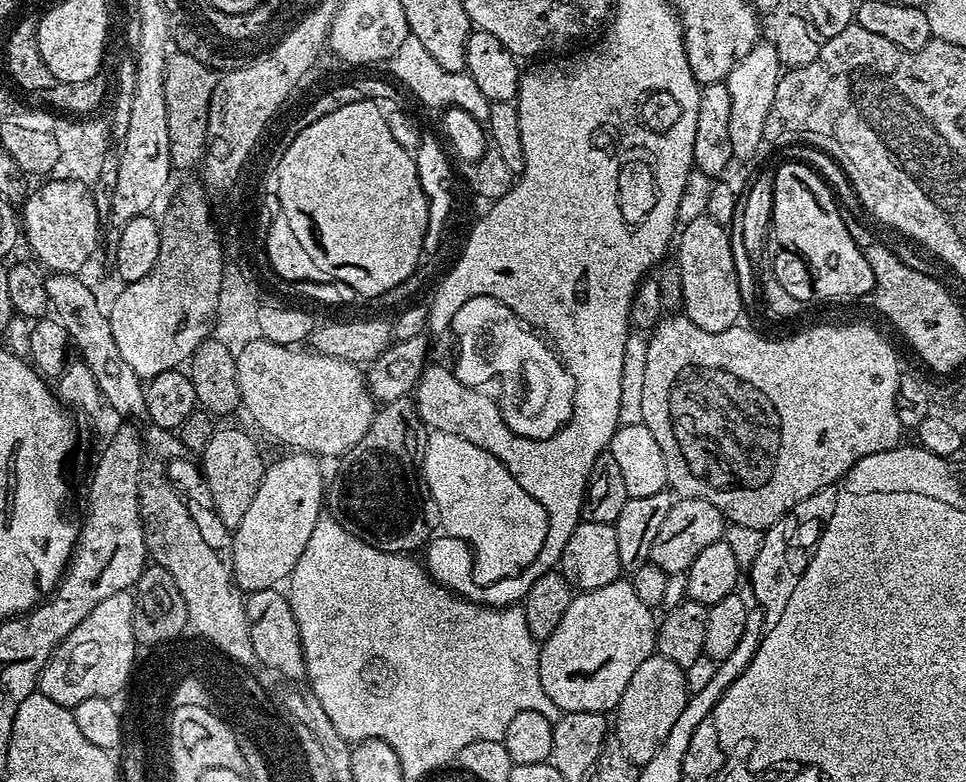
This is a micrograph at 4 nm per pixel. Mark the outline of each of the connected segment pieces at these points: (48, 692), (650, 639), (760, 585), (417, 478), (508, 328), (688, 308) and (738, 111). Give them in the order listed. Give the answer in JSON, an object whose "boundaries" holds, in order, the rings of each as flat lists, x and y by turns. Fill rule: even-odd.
{"boundaries":[[[131,591,110,594,110,598,98,602,98,606,94,606,94,610,90,610,90,614,86,614,86,618,82,618,82,622,78,622,78,626,74,626,74,630,70,630,70,634,66,634,64,641,56,647,54,654,48,659,48,665,40,673,38,691,70,709,75,708,78,702,86,702,86,698,116,698,134,676,132,663,136,660,138,645,134,638,133,618,134,595]],[[621,578,610,582,610,586,598,586,598,590,590,590,589,592,577,591,572,597,570,606,566,606,566,614,562,614,562,622,558,622,554,634,550,634,550,638,546,638,540,644,540,661,538,662,538,674,542,678,542,690,546,690,546,698,550,698,550,702,554,702,554,706,560,708,561,713,590,711,608,714,615,709,616,704,622,698,622,690,626,690,626,685,630,683,630,677,633,676,634,670,638,670,638,666,642,666,642,662,646,662,646,658,650,658,656,652,656,629,658,620,653,609,646,606,646,602,641,602,638,594,634,594,634,586,627,579]],[[835,487,823,488,810,494,810,498,798,502,781,520,774,522,774,526,770,526,764,532,764,541,757,551,757,558,754,559,751,566,750,575,752,575,753,584,753,597,751,596,751,599,754,601,755,607,764,613,765,625,770,626,772,595,777,594,775,586,777,584,795,585,800,578,800,573,804,570,805,561,803,559,788,560,788,552,804,551,804,554,811,553,820,541,820,536,824,532,824,525,827,524,830,514,834,514,837,495,838,492]],[[403,396,383,405,377,411,374,422,370,422,370,430,366,430,362,442,355,444,352,451,343,457,344,473,340,480,333,484,331,481,326,504,336,521,353,532,359,540,378,550,412,554,415,553,415,548,423,549,433,535,432,524,434,528,438,520,436,503,432,500,422,475,425,439,426,425,418,414,416,401,412,396]],[[499,296,470,298,470,302,462,305,458,314,454,314,450,335,456,339,454,375,468,389,476,388,485,396,498,397,500,416,508,416,508,424,516,428,514,434,524,432,524,440,529,440,531,436,541,436,543,440,547,440,548,437,564,431,575,406,574,378,568,375,568,367,550,347,549,341,520,320,514,310,510,310,510,306,500,301]],[[706,214,696,218,694,221,685,223,678,232,678,244,680,240,680,253,678,259,682,266,682,294,684,295,683,315,688,317,694,326,702,326,702,330,721,332,733,327,736,320,742,313,740,302,740,291,738,282,741,280,741,273,736,273,736,256,732,253,734,240,728,237,729,229,725,225,714,222]],[[757,42,750,54,738,60,734,70,730,70,726,83,730,90,732,154,747,154,759,143,765,143,766,114,770,114,770,106,774,106,774,90,778,90,781,75,782,65,778,58,778,50,774,50,774,46,769,42]]]}

